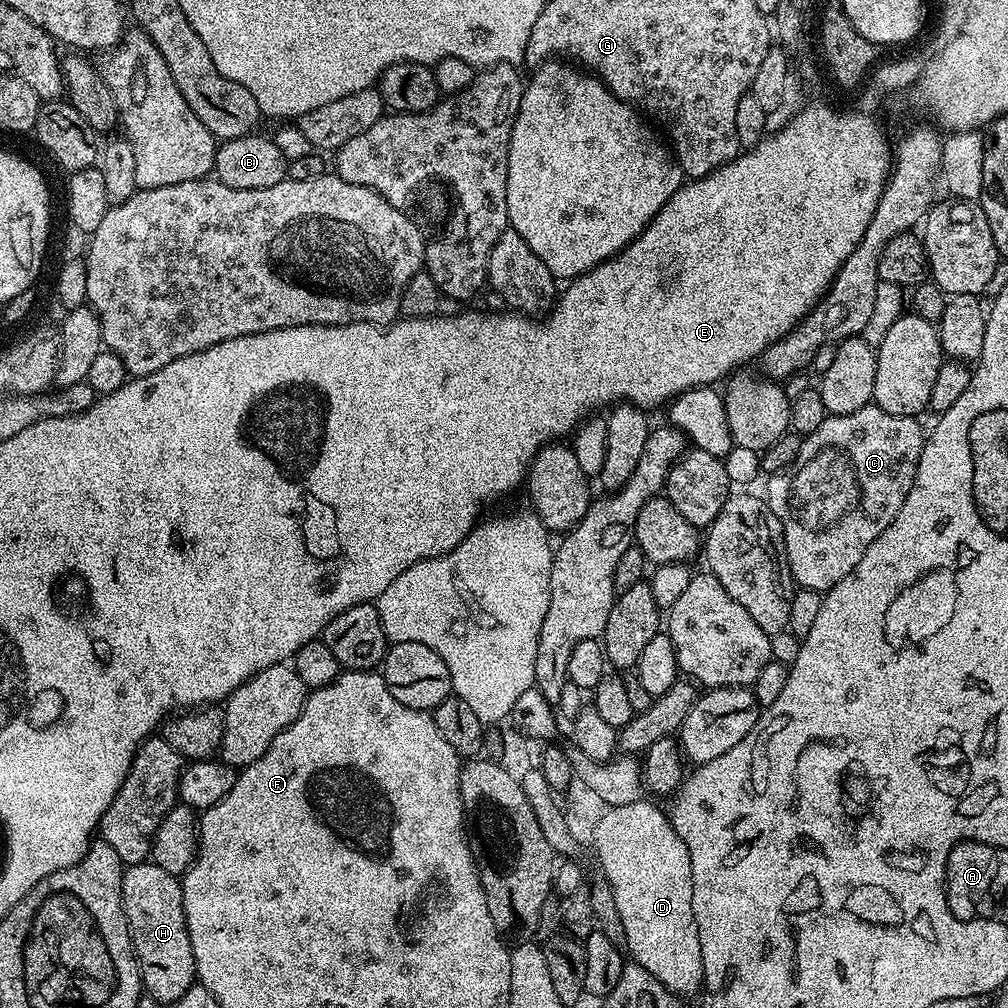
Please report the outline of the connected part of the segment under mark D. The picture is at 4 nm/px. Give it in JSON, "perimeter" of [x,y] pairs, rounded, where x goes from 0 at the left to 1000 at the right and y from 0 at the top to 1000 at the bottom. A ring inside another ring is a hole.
{"perimeter":[[[643,792],[625,799],[609,799],[598,809],[586,829],[591,837],[591,849],[599,860],[598,872],[602,873],[609,887],[609,899],[613,899],[613,911],[621,923],[622,943],[626,951],[636,956],[659,980],[665,981],[676,990],[686,984],[693,985],[698,975],[696,938],[692,919],[687,902],[687,860],[681,835],[669,823],[664,807],[650,802]]]}

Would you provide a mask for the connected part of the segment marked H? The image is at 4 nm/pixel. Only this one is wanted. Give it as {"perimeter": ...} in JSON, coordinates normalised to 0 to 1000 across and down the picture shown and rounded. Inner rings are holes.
{"perimeter":[[[150,855],[128,857],[124,860],[121,871],[121,899],[127,912],[127,926],[131,928],[131,936],[135,941],[135,953],[139,955],[142,983],[161,998],[169,998],[190,979],[194,967],[192,942],[188,938],[188,927],[183,910],[183,882],[180,874],[161,863],[161,859]]]}

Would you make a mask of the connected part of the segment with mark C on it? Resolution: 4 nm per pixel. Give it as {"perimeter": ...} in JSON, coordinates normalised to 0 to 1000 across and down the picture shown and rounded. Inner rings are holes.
{"perimeter":[[[867,399],[860,401],[855,407],[847,407],[847,411],[835,411],[834,413],[823,411],[817,416],[815,423],[812,423],[812,427],[808,427],[804,432],[795,436],[794,445],[784,466],[767,468],[761,473],[760,495],[764,506],[768,506],[772,518],[776,522],[778,553],[782,556],[782,563],[786,566],[787,576],[794,583],[803,583],[805,586],[814,589],[824,585],[831,577],[835,577],[835,573],[839,573],[839,569],[843,569],[843,565],[847,565],[847,562],[851,562],[851,558],[855,558],[855,550],[859,550],[859,546],[867,538],[867,534],[871,534],[871,530],[875,530],[875,526],[879,526],[879,522],[883,522],[883,518],[887,518],[887,510],[891,510],[891,506],[895,506],[895,498],[899,498],[899,490],[903,490],[903,482],[907,482],[911,458],[915,454],[919,429],[918,426],[913,426],[913,419],[908,413],[879,411],[879,407],[875,407]]]}

